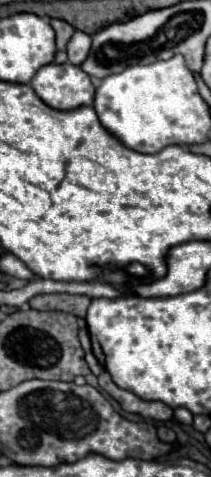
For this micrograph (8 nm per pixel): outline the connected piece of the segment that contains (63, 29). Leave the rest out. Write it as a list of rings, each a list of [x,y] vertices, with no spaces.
[[[57,18],[51,20],[51,26],[53,26],[55,36],[57,36],[57,50],[65,50],[65,42],[69,42],[75,28],[71,24],[67,24],[65,20],[57,20]]]

